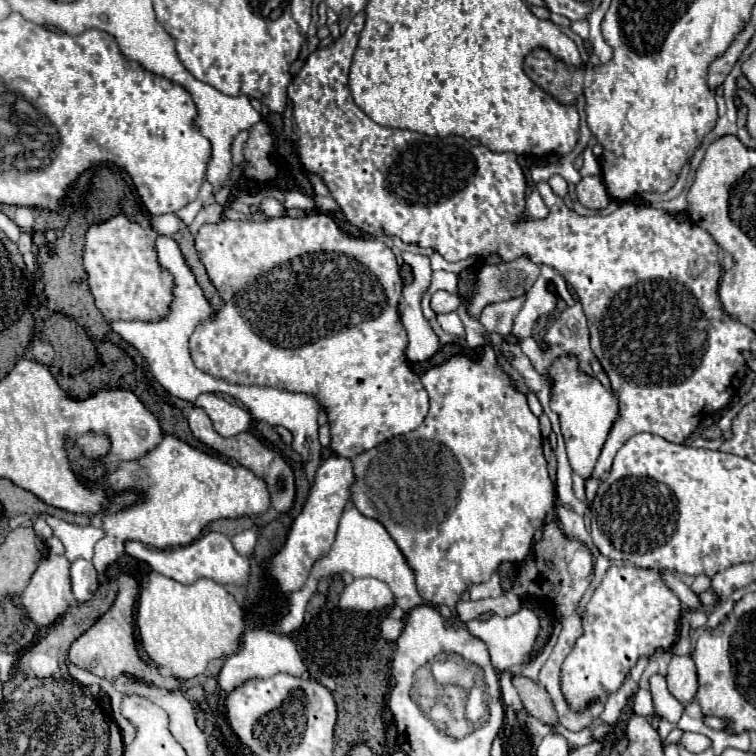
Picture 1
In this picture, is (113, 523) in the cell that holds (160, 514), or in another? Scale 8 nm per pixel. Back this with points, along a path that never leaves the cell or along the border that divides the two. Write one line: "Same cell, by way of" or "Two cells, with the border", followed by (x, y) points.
Same cell, by way of (138, 516)

